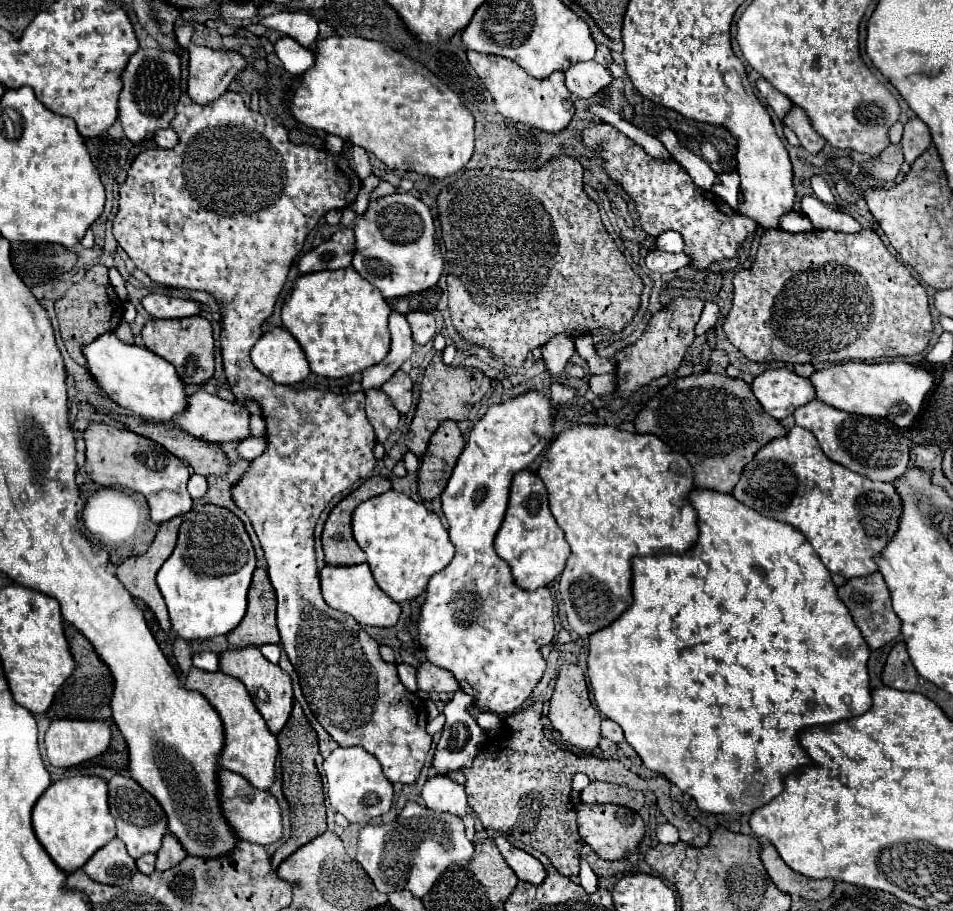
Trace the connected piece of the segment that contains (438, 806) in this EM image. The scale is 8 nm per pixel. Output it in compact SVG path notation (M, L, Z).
M442 775L430 777L422 789L422 797L424 797L424 805L432 811L442 811L458 817L464 817L468 813L464 787L452 781L450 777L442 777Z

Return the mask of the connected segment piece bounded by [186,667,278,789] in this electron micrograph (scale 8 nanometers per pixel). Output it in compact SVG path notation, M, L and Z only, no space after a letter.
M192 667L186 679L186 689L198 691L208 699L208 703L218 711L224 727L224 747L218 755L218 765L222 769L234 771L238 775L244 775L248 783L260 789L270 789L274 783L274 763L278 755L278 741L268 731L268 725L264 717L254 707L244 683L240 683L236 677L228 677L222 671L206 673L198 667Z

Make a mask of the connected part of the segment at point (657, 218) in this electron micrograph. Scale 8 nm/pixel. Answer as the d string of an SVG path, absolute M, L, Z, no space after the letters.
M592 121L582 131L582 145L600 159L600 169L608 173L608 177L634 201L640 227L646 235L660 235L666 230L686 235L684 253L690 257L688 267L692 271L708 271L714 261L736 257L738 247L758 227L754 219L732 211L732 207L722 199L716 199L712 191L698 189L688 171L676 159L670 157L668 161L662 161L648 155L640 145L604 121Z

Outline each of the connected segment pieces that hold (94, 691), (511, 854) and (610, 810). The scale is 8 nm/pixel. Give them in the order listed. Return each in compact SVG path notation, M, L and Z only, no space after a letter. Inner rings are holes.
M64 623L66 637L70 643L70 651L78 663L76 673L62 685L58 691L52 707L48 709L50 719L110 719L110 699L114 691L112 673L108 671L108 665L96 655L94 647L84 639L84 635L70 623Z
M494 837L494 843L500 849L506 863L514 869L514 873L518 875L520 881L528 881L528 883L534 883L534 885L540 885L544 881L546 869L538 859L534 859L526 851L512 847L504 837Z
M582 801L576 803L576 813L578 813L578 833L580 837L596 851L598 857L602 859L608 859L608 861L618 861L618 859L624 859L628 855L632 855L640 841L644 839L644 821L640 817L638 811L632 811L628 807L622 807L622 805L612 805L612 803L606 803L606 805L586 805Z

